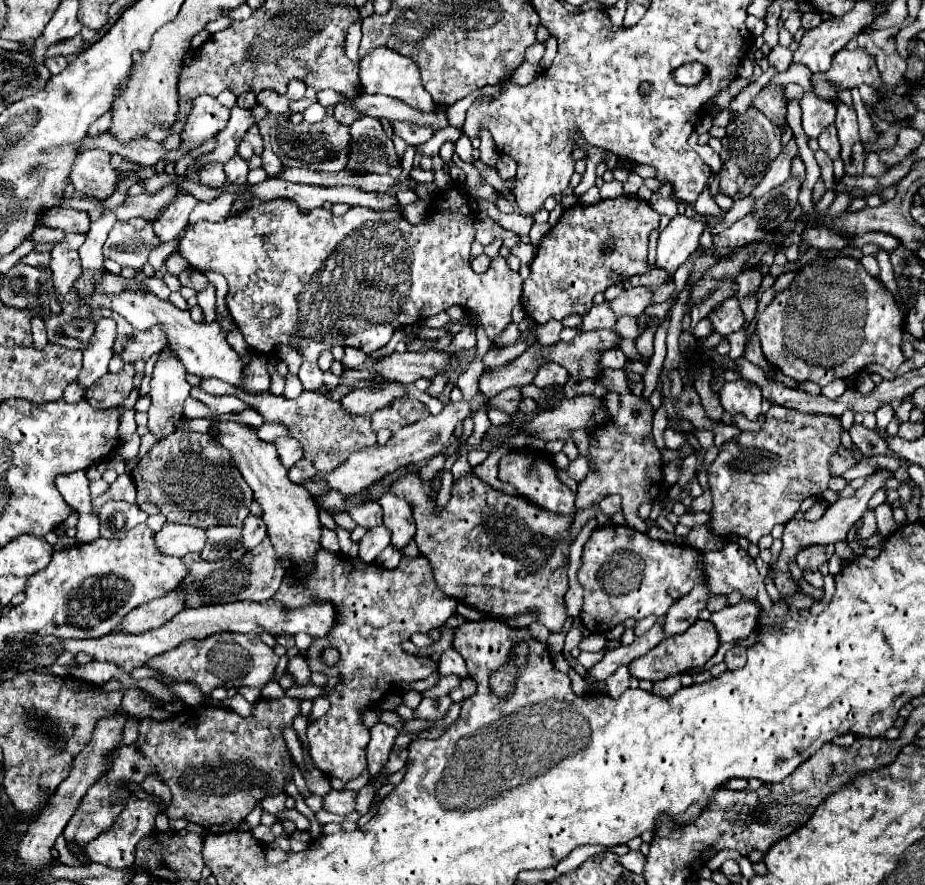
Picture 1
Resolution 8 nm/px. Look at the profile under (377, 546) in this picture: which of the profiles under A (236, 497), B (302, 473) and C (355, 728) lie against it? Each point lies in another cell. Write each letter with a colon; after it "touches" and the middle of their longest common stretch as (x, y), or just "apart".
A: apart
B: apart
C: touches (364, 562)

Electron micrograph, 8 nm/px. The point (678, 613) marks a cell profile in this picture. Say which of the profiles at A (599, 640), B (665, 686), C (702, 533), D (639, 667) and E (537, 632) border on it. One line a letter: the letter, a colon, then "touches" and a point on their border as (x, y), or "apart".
A: apart
B: apart
C: apart
D: touches (682, 631)
E: apart

